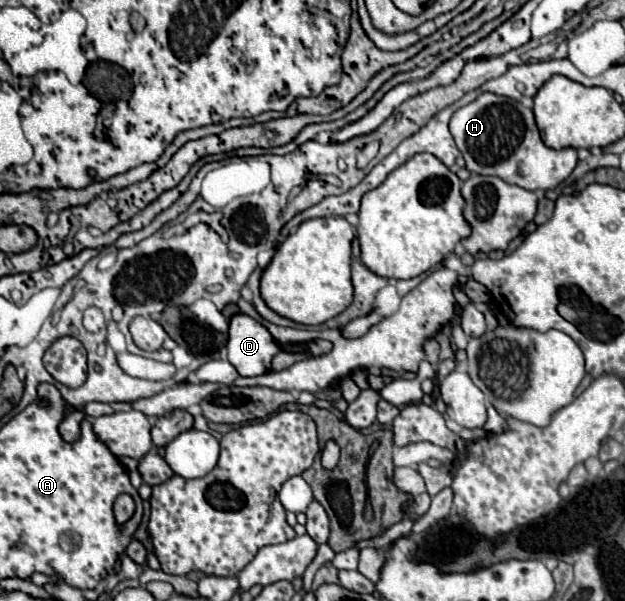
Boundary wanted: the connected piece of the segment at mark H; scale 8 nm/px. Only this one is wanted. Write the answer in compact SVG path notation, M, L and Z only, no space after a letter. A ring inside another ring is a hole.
M483 93L473 103L453 113L449 131L465 159L465 167L477 175L495 175L505 183L529 191L549 191L565 181L577 165L577 151L551 149L543 143L533 111L519 101L495 93Z

